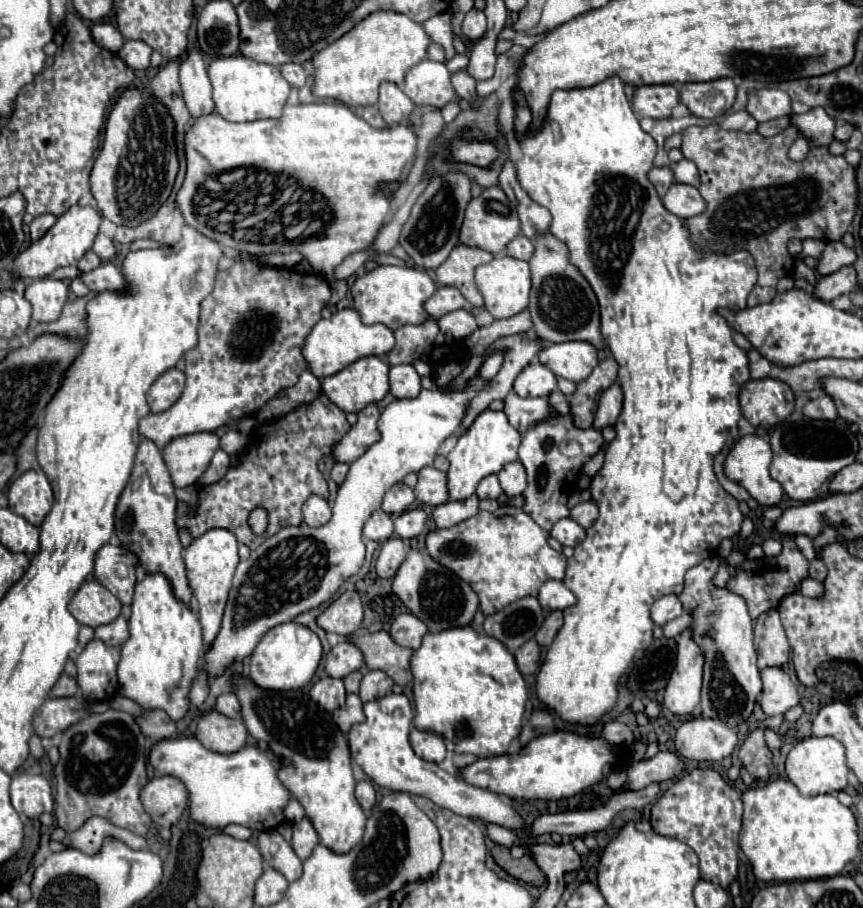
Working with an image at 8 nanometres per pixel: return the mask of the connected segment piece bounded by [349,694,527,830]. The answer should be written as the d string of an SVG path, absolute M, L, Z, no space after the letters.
M389 694L375 702L367 702L363 710L367 716L365 722L355 724L349 730L349 750L353 762L361 766L361 770L367 774L369 780L393 792L409 792L419 796L425 794L427 798L433 798L437 806L445 806L447 810L453 810L459 816L475 818L485 824L499 824L509 830L527 828L523 816L509 802L505 802L497 792L471 786L463 778L451 776L437 764L427 762L413 752L409 744L413 712L411 712L411 702L407 700L405 694Z

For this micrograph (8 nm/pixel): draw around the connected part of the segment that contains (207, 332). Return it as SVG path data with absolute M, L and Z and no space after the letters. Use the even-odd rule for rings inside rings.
M239 262L219 272L213 292L201 304L199 344L185 354L185 390L169 410L161 414L147 414L139 422L139 434L155 442L159 448L165 448L179 436L215 432L227 420L239 420L247 414L255 414L277 392L293 386L299 374L307 368L307 362L301 356L301 346L309 330L321 318L321 310L329 298L331 288L325 280L293 268L279 270L259 262Z

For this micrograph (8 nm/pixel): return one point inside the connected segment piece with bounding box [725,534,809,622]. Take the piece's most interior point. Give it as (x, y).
(763, 583)

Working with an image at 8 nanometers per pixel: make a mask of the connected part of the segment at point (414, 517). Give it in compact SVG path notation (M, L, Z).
M413 508L413 510L405 510L399 516L395 516L393 522L395 522L395 534L405 540L411 540L425 530L427 514L423 508Z

